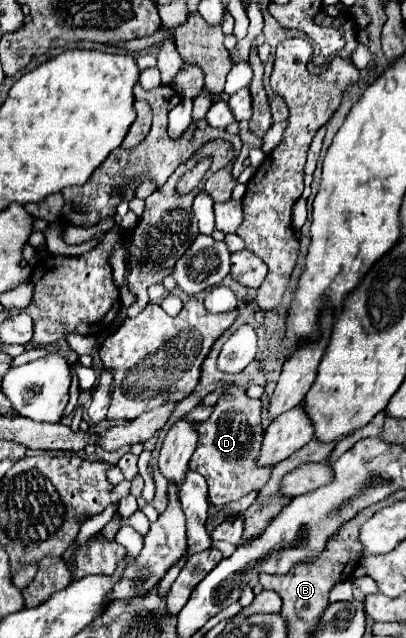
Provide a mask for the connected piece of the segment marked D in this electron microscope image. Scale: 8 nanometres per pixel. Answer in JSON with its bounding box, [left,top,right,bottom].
[190,386,272,504]

